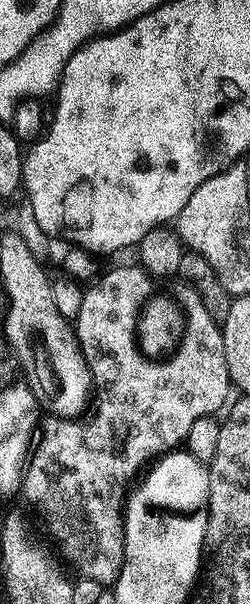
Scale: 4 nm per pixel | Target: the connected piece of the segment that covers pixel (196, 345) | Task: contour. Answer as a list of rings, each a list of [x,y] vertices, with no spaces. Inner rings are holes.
[[[133,263],[133,265],[120,265],[117,269],[110,270],[104,278],[102,277],[95,283],[89,284],[83,290],[81,310],[78,311],[78,315],[74,320],[74,332],[76,334],[76,344],[80,347],[80,354],[84,357],[85,364],[88,365],[91,384],[95,388],[97,385],[98,388],[105,389],[108,393],[100,393],[97,397],[95,394],[94,403],[96,399],[96,410],[93,413],[85,412],[83,415],[74,417],[53,417],[48,415],[39,422],[38,436],[35,438],[30,450],[30,456],[26,462],[22,494],[24,493],[25,499],[44,516],[44,521],[48,524],[48,533],[56,540],[57,546],[55,545],[55,548],[58,550],[58,553],[58,548],[60,548],[61,554],[59,553],[59,556],[62,558],[63,564],[73,574],[76,572],[76,575],[79,575],[81,578],[96,580],[103,587],[108,587],[118,579],[120,568],[124,562],[122,502],[125,500],[126,490],[129,488],[130,482],[137,476],[136,471],[140,467],[142,469],[151,459],[173,452],[177,447],[183,446],[186,435],[190,433],[190,426],[195,420],[219,414],[219,409],[222,408],[221,410],[223,410],[226,402],[229,400],[228,389],[230,390],[230,382],[226,371],[226,351],[224,350],[224,334],[221,326],[212,318],[210,311],[206,311],[206,306],[202,304],[202,299],[193,285],[189,285],[183,279],[168,279],[163,283],[158,283],[157,278],[136,263]],[[116,285],[124,285],[124,290],[121,293],[116,293]]]

